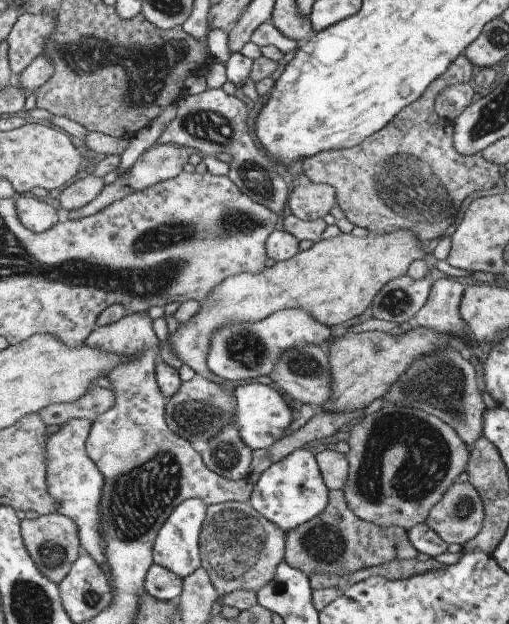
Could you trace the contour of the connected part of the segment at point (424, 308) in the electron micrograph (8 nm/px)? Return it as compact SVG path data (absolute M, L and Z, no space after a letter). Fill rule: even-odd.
M450 278L431 281L428 296L414 314L412 323L439 333L460 335L461 339L467 340L464 348L472 347L467 326L458 314L459 300L463 290L464 284L450 280Z

